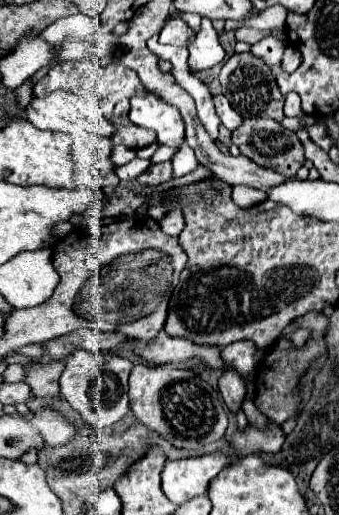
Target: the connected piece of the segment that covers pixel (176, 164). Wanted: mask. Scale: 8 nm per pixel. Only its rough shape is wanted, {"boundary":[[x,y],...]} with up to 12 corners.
{"boundary":[[185,142],[171,163],[173,177],[195,170],[199,160]]}

